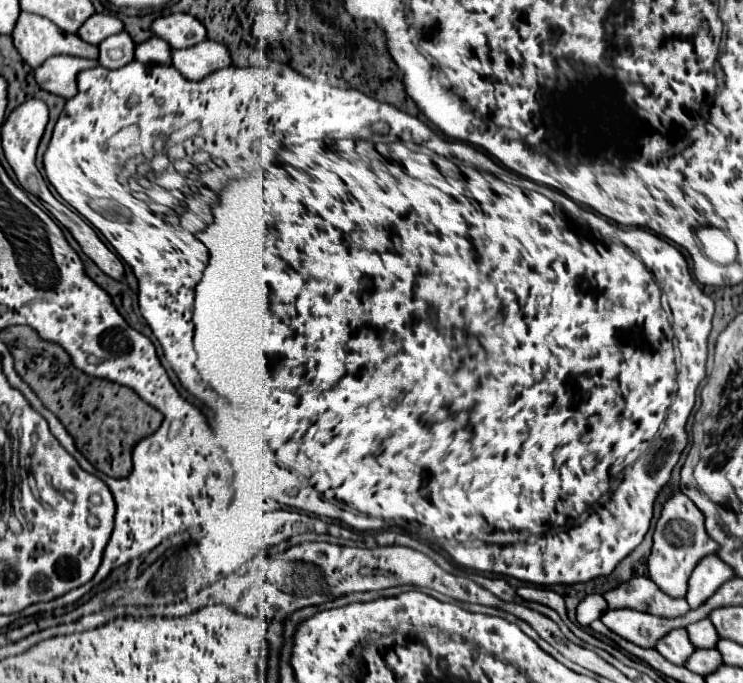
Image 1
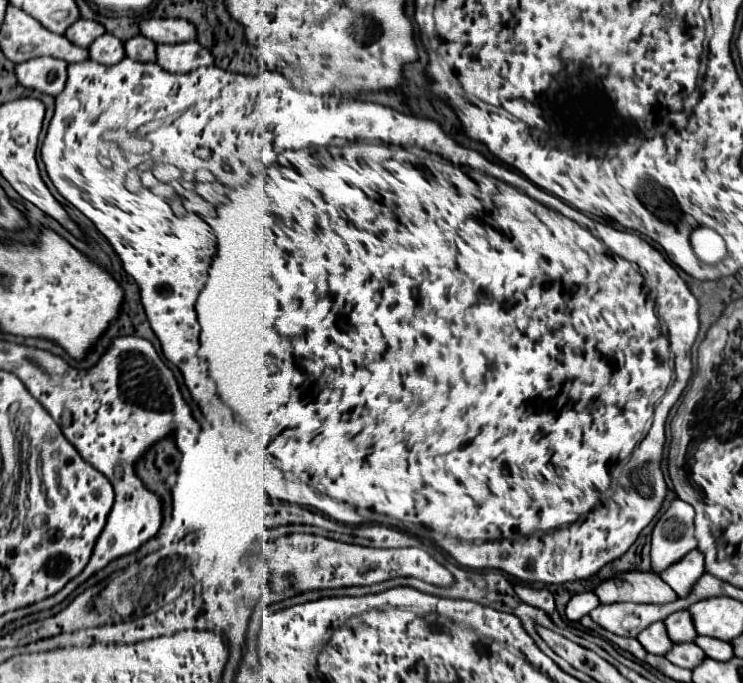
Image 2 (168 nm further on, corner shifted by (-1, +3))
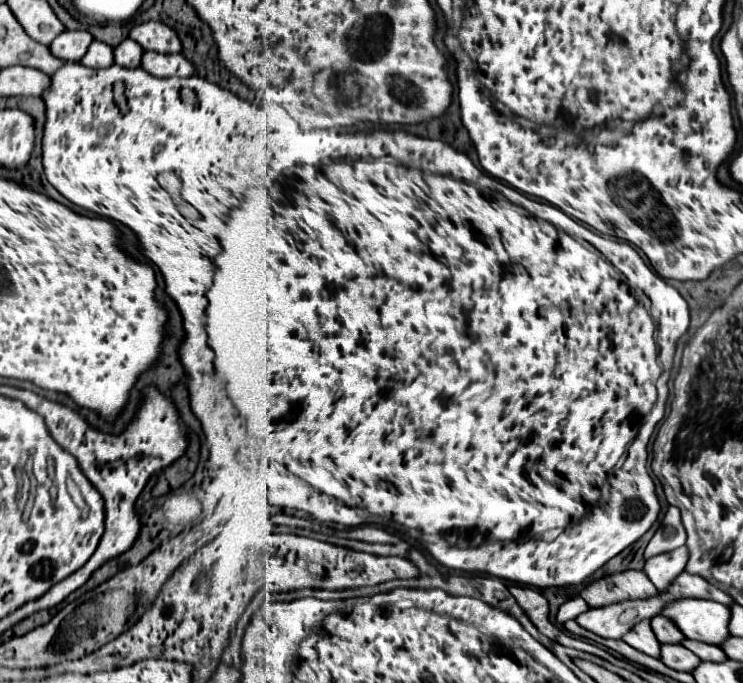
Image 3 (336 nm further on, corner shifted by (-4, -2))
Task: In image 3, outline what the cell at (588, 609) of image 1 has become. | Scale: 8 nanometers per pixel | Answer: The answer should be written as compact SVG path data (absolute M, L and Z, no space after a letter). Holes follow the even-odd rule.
M573 597L569 601L565 601L561 607L559 607L559 613L557 613L557 621L559 623L565 623L569 619L577 619L577 615L585 613L589 609L589 605L581 599L581 597Z

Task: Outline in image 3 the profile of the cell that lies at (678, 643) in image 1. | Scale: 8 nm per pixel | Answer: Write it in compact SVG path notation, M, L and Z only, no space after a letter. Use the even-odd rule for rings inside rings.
M649 621L637 623L637 625L623 637L623 641L627 641L631 647L635 647L635 649L639 649L641 653L651 655L651 657L659 657L659 653L661 653L661 643L657 641L657 637L655 637L655 633L653 633Z

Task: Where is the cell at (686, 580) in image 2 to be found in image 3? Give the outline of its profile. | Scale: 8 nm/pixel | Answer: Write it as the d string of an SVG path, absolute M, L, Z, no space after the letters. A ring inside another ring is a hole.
M679 547L671 553L647 559L645 573L659 591L665 591L665 587L669 587L669 583L673 583L673 579L677 579L677 575L685 571L687 561L689 561L687 547Z

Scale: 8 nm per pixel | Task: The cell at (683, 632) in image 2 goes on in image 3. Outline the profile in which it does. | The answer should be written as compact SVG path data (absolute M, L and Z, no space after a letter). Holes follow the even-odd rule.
M659 615L657 619L651 619L651 627L661 643L679 643L681 639L685 639L685 635L679 631L679 627L675 627L673 621L663 615Z

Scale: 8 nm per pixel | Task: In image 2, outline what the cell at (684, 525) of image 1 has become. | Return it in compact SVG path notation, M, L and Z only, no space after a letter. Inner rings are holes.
M676 498L652 530L652 570L656 574L666 570L694 548L694 508Z

